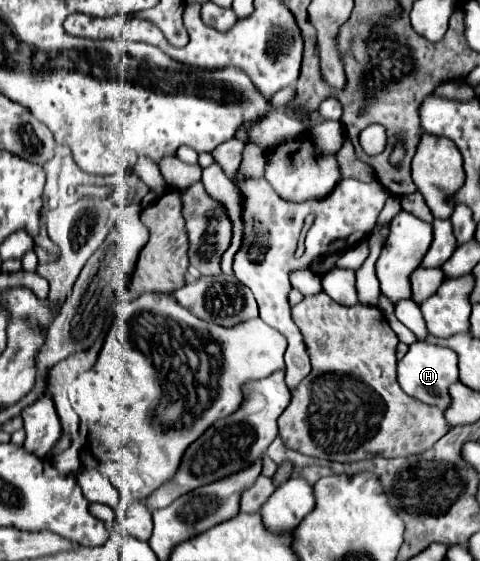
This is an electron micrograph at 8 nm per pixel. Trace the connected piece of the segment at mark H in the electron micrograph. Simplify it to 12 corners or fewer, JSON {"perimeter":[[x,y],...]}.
{"perimeter":[[413,342],[397,364],[403,392],[445,410],[459,380],[449,348]]}

